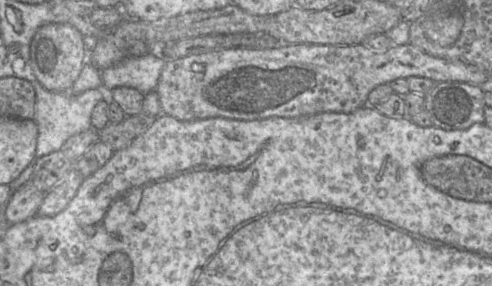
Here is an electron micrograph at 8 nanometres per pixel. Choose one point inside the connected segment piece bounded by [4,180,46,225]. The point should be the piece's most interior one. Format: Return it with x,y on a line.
23,204

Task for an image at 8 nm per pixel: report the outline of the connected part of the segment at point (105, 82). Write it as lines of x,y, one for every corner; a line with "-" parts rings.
157,50
141,56
129,56
101,71
102,88
110,92
117,87
130,87
146,94
156,89
166,58

